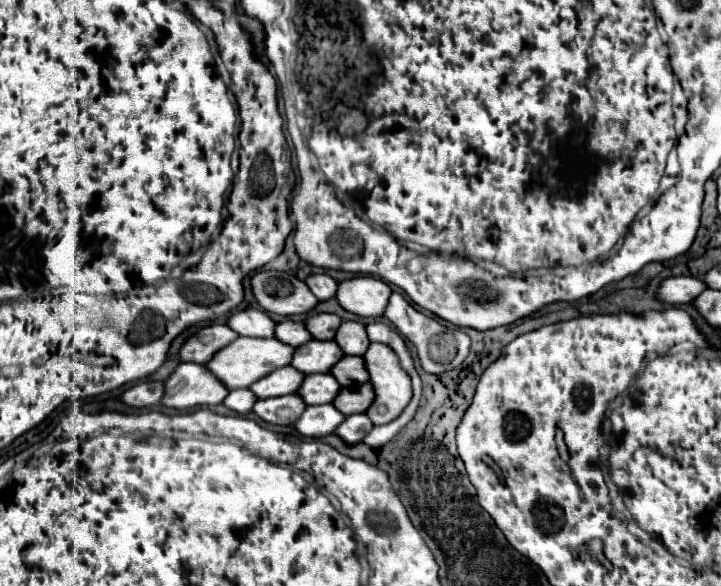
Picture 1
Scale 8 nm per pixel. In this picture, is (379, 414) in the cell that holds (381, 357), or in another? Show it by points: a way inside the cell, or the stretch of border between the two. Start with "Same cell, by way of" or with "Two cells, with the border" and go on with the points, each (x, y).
Same cell, by way of (392, 386)

